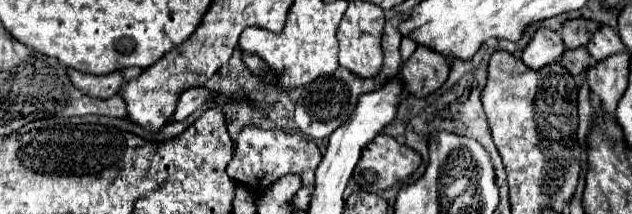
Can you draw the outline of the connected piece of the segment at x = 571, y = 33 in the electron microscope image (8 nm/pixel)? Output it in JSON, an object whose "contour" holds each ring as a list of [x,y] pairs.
{"contour":[[[577,18],[577,20],[565,20],[559,34],[565,42],[565,48],[577,48],[577,46],[585,46],[597,28],[599,28],[597,22]]]}

